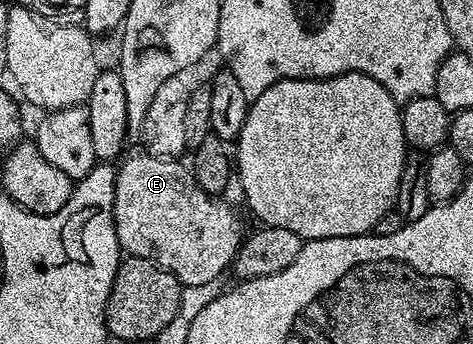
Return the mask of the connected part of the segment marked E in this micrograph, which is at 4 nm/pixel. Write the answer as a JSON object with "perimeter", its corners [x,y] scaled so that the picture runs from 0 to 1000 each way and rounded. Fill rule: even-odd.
{"perimeter":[[[294,445],[283,451],[268,468],[260,485],[247,488],[249,512],[245,515],[245,561],[241,564],[241,663],[245,666],[245,689],[249,692],[252,721],[268,744],[311,753],[313,762],[328,765],[330,773],[342,776],[351,788],[364,791],[378,814],[387,834],[438,826],[450,808],[465,808],[480,797],[482,779],[493,767],[495,750],[503,741],[503,715],[512,709],[516,692],[516,669],[503,651],[503,637],[495,628],[495,613],[476,590],[476,576],[444,567],[431,549],[423,549],[423,538],[414,526],[408,497],[391,471],[378,468],[374,459],[340,462],[334,451],[313,451]]]}

